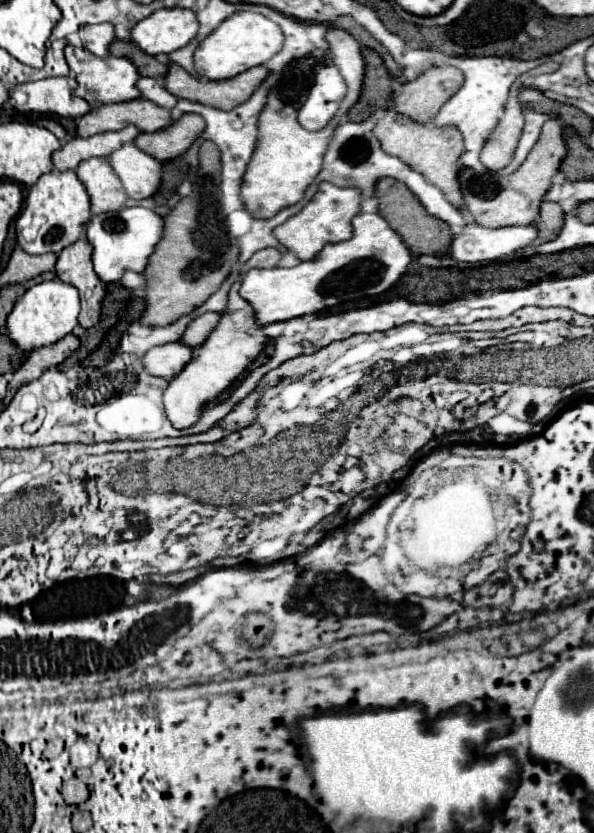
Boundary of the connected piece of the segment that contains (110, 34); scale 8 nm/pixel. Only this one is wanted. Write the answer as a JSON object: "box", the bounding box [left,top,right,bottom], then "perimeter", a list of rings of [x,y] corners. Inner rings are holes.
{"box":[79,24,115,56],"perimeter":[[[87,24],[79,30],[79,36],[83,40],[83,46],[95,54],[95,56],[107,56],[109,46],[115,40],[113,24]]]}

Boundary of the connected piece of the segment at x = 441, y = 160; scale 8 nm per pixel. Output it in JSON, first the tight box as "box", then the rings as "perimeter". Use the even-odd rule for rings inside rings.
{"box":[373,110,465,210],"perimeter":[[[387,110],[377,126],[373,128],[373,134],[379,138],[381,148],[391,154],[401,158],[405,164],[409,164],[413,170],[421,172],[425,180],[437,188],[443,190],[445,198],[453,202],[459,210],[465,210],[465,202],[461,198],[461,186],[457,186],[457,170],[461,170],[461,154],[465,152],[465,146],[461,142],[461,134],[453,130],[453,126],[433,126],[433,124],[419,124],[413,122],[411,118],[405,118],[403,114],[395,110]]]}

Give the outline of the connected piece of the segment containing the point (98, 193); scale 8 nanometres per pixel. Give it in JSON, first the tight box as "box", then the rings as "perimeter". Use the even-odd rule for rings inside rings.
{"box":[77,158,127,214],"perimeter":[[[91,158],[81,162],[77,168],[77,176],[87,188],[93,214],[113,212],[125,206],[127,202],[125,188],[121,186],[121,180],[109,166],[107,158]]]}

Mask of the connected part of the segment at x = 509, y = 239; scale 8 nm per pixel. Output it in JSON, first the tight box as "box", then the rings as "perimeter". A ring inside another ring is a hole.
{"box":[445,224,537,264],"perimeter":[[[469,224],[453,236],[453,242],[445,256],[451,256],[453,260],[467,264],[495,262],[525,248],[535,238],[537,238],[535,226],[483,228],[477,224]]]}

